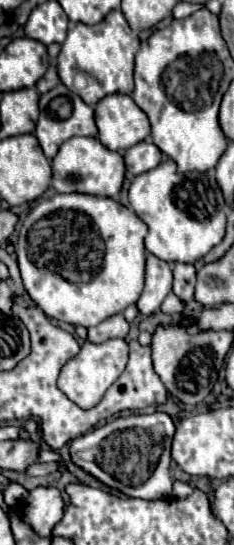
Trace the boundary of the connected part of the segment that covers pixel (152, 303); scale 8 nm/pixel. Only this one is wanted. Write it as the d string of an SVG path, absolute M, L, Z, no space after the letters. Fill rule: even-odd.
M147 253L147 267L145 267L145 287L143 293L137 301L137 307L143 315L151 315L155 313L163 299L171 293L171 283L173 283L173 275L171 275L171 265L167 261L157 259L155 255Z

